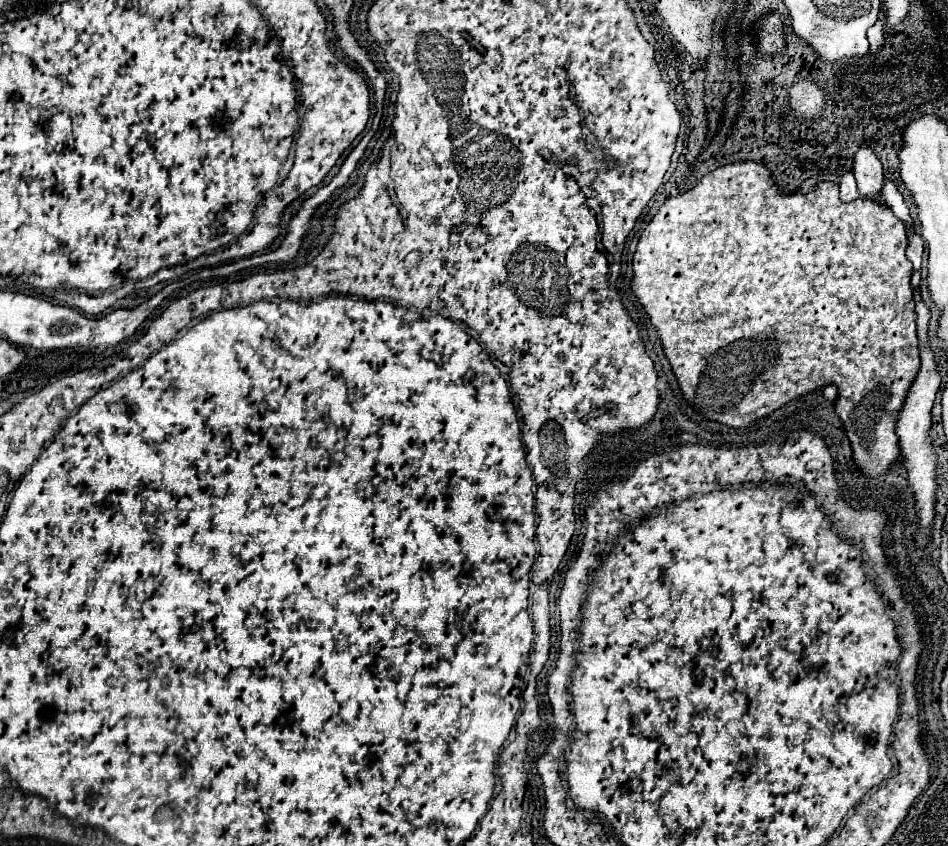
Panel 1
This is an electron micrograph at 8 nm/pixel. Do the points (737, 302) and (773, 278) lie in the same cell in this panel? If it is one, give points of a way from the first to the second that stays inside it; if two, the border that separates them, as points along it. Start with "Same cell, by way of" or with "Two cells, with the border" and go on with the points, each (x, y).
Same cell, by way of (758, 297)

